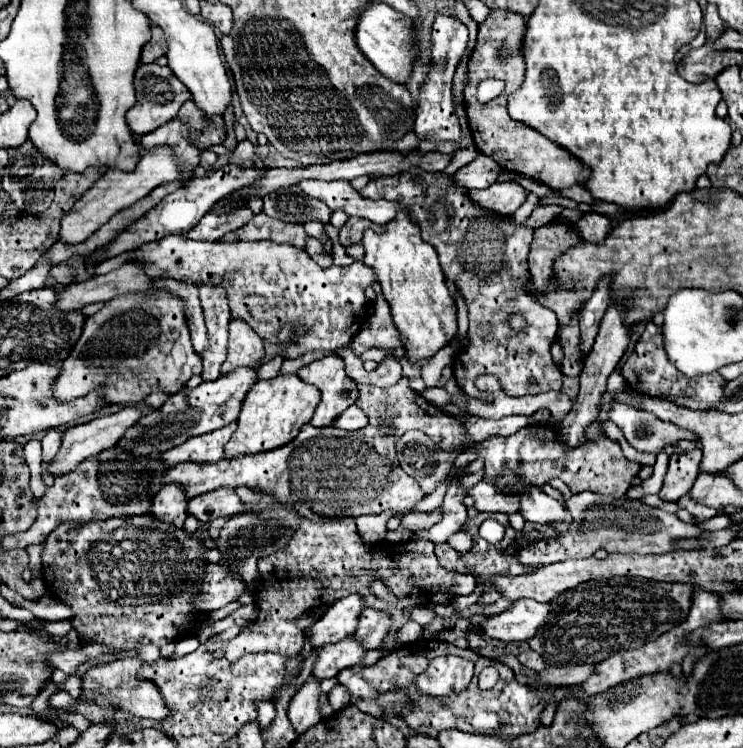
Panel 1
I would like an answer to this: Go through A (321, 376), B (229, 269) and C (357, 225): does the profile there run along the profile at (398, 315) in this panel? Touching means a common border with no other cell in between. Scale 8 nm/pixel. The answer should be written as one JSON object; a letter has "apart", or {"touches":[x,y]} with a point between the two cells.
{"A":"apart","B":{"touches":[373,268]},"C":{"touches":[370,227]}}

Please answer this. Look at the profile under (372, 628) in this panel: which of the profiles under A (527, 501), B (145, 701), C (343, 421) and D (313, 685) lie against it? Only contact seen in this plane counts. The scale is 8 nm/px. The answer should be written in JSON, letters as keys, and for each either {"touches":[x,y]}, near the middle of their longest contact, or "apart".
{"A":"apart","B":"apart","C":"apart","D":"apart"}

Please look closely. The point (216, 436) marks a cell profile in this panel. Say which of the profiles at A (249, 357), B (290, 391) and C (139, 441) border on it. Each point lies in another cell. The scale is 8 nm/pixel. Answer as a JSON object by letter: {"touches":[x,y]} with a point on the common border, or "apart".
{"A":"apart","B":{"touches":[229,439]},"C":{"touches":[196,436]}}

